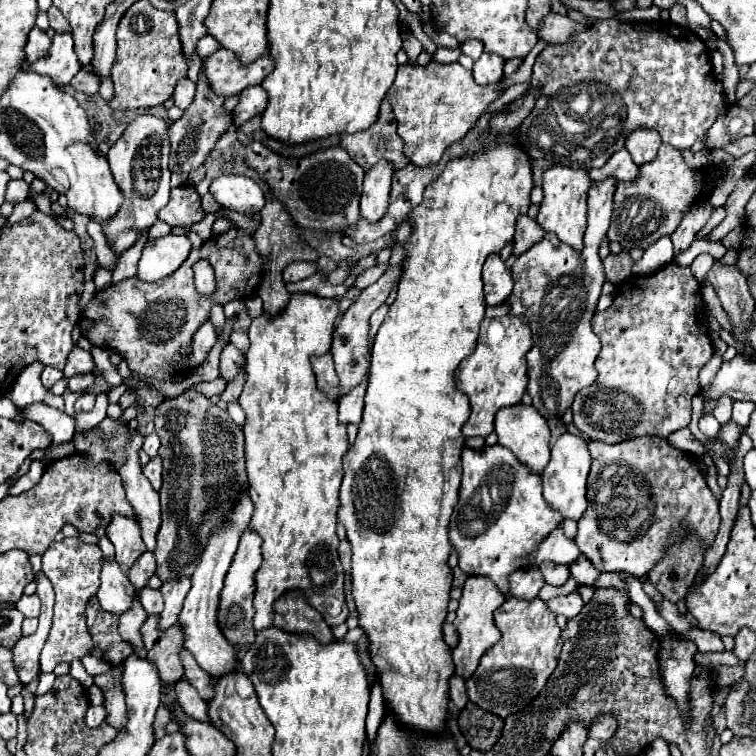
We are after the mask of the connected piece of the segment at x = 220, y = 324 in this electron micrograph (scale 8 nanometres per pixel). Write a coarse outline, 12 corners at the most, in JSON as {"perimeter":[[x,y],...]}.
{"perimeter":[[216,304],[210,311],[218,336],[226,321],[222,305]]}

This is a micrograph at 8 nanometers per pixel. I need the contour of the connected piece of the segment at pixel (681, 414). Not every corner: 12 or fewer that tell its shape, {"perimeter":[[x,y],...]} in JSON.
{"perimeter":[[670,263],[592,317],[574,425],[604,443],[688,427],[714,351]]}

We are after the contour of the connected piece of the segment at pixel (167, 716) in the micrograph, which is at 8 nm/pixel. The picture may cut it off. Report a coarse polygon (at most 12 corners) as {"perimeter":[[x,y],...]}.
{"perimeter":[[162,703],[156,721],[154,731],[158,739],[166,735],[164,727],[172,713],[170,709]]}

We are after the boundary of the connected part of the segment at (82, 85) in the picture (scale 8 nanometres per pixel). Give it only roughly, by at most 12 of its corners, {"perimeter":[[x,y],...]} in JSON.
{"perimeter":[[80,71],[72,83],[80,93],[98,93],[100,79]]}

